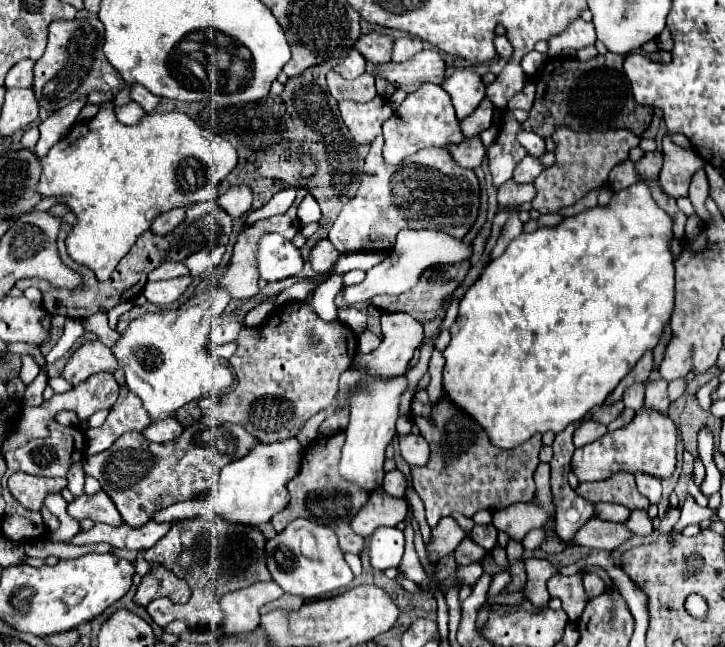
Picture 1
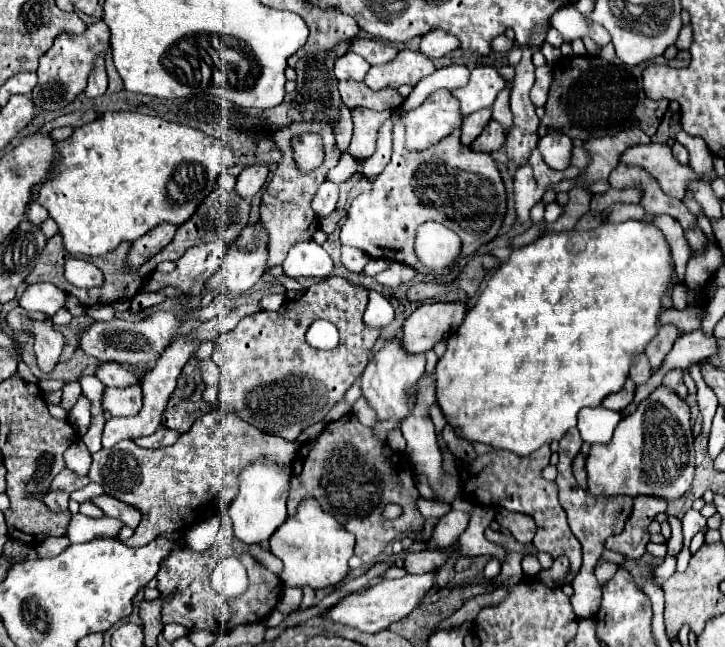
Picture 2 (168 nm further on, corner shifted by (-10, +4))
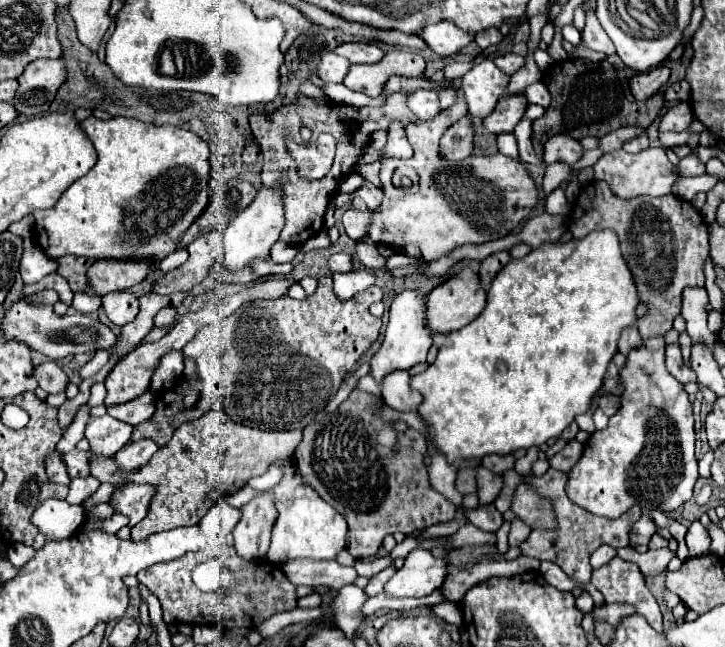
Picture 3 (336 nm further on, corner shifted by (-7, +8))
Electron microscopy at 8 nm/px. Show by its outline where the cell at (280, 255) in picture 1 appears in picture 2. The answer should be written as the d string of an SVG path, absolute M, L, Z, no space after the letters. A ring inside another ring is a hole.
M298 242L284 260L284 274L292 278L326 278L332 274L330 254L316 242Z

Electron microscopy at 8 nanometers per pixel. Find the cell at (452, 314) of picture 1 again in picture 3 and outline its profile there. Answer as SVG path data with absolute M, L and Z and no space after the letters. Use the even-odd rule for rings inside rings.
M403 370L389 374L381 386L383 402L399 412L415 412L421 406L423 396L411 388L409 380L411 380L409 372L403 372Z

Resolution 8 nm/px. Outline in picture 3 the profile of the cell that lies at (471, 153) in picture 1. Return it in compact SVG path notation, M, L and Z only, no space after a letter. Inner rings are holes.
M509 94L501 98L495 110L483 118L483 128L489 130L491 134L513 132L513 128L517 126L517 122L525 112L525 106L527 106L527 100L523 94Z

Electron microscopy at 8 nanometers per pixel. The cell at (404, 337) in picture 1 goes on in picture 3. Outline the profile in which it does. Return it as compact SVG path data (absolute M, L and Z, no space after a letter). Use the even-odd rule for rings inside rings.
M463 268L461 272L457 272L445 284L437 286L427 296L427 314L425 314L427 316L427 328L431 330L433 336L461 330L463 326L473 322L481 314L483 308L485 308L485 292L479 284L479 276L473 270Z

